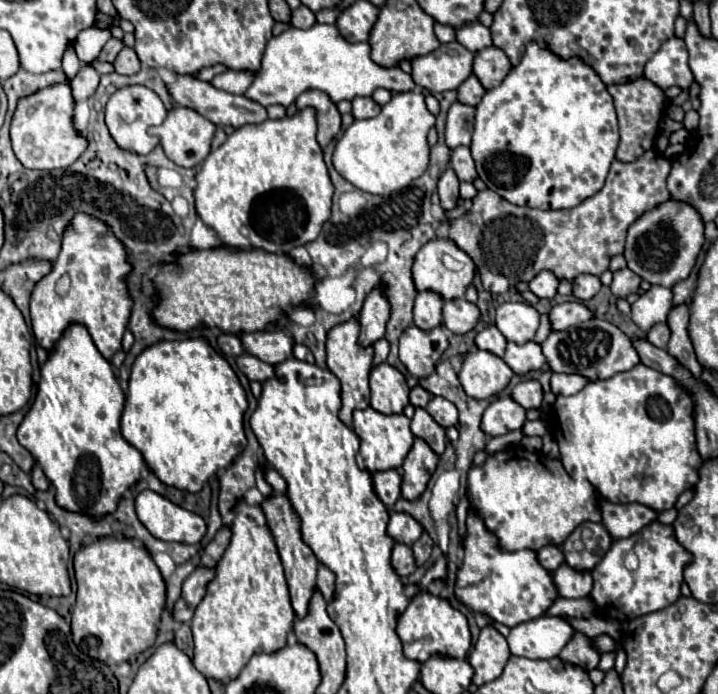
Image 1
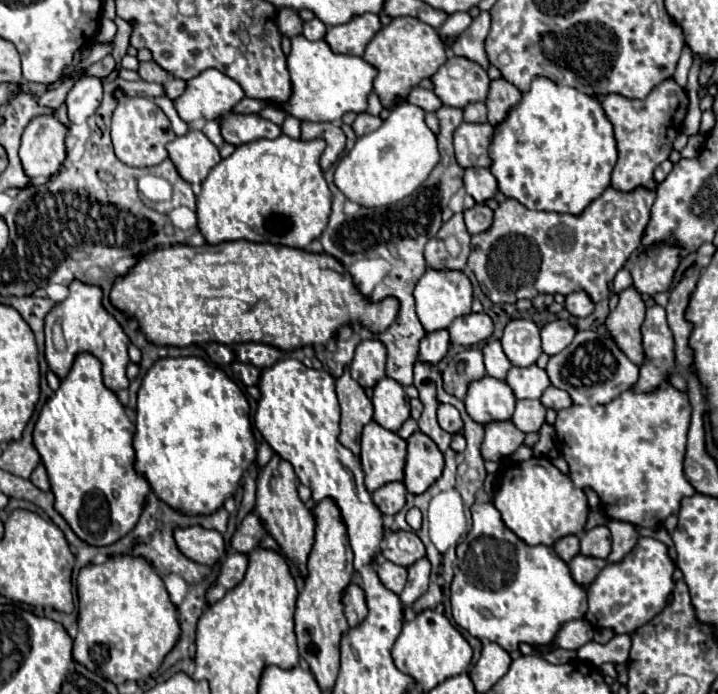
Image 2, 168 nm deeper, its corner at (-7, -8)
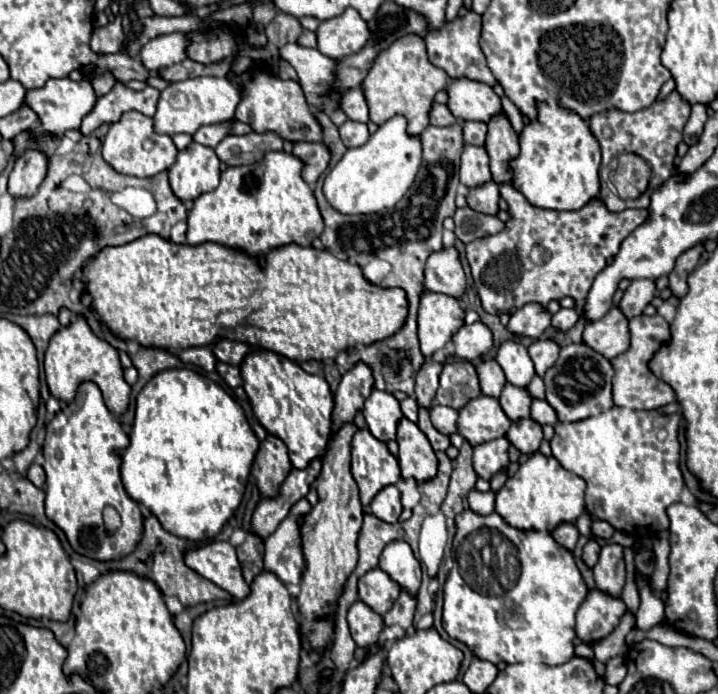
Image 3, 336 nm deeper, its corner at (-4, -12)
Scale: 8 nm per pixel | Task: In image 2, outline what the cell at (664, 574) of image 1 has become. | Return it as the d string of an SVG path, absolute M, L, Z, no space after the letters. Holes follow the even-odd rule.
M639 538L633 552L621 562L609 562L589 586L587 622L593 628L611 628L615 634L633 634L667 608L669 596L675 590L673 572L675 562L669 556L669 548L655 538Z

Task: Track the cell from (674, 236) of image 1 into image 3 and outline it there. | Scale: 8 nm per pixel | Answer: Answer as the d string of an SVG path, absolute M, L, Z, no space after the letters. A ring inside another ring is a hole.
M646 278L632 280L630 286L628 286L628 290L624 292L618 308L622 310L622 314L626 318L640 316L642 310L644 310L644 306L650 304L650 300L654 298L654 294L656 294L656 286L654 286L652 280L646 280Z

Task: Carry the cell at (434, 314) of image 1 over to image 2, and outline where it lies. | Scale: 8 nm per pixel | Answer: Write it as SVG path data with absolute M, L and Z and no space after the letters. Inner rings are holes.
M447 330L427 332L419 346L419 360L437 364L447 354L447 348L449 348L449 332Z

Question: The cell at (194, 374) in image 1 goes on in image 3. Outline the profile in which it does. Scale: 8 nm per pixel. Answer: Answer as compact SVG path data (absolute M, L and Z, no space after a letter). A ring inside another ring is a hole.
M174 368L174 370L158 372L158 376L154 376L154 380L150 380L136 398L136 418L134 418L134 424L132 424L130 446L122 452L122 468L120 468L122 484L124 484L126 492L128 492L128 496L132 500L136 500L138 504L146 506L158 518L162 528L166 528L170 534L174 534L178 538L186 538L190 542L208 542L208 540L214 540L222 532L224 524L234 516L236 508L240 506L244 490L246 490L250 466L252 466L252 460L254 460L254 456L258 452L258 444L260 444L260 440L252 432L240 404L230 394L226 394L216 382L212 382L210 378L206 378L202 374L196 374L196 372L188 370L188 368Z

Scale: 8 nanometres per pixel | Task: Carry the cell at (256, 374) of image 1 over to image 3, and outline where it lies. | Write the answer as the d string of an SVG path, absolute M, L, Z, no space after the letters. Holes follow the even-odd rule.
M218 362L218 364L216 364L216 370L218 370L218 374L222 376L222 380L224 380L230 388L236 388L236 386L242 384L242 376L240 376L238 366L230 366L230 364Z

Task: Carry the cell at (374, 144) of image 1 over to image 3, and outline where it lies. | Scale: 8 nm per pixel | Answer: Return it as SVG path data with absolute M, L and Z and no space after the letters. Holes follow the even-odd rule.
M394 116L384 126L380 126L376 130L376 134L370 136L370 140L366 144L362 144L358 148L350 148L340 158L340 162L326 174L322 192L324 192L326 200L330 202L330 206L334 210L338 210L340 214L370 214L370 212L380 212L384 208L392 208L406 194L406 190L414 182L414 176L416 176L420 164L422 164L422 146L420 146L420 140L416 136L408 136L406 134L406 118L404 116Z

